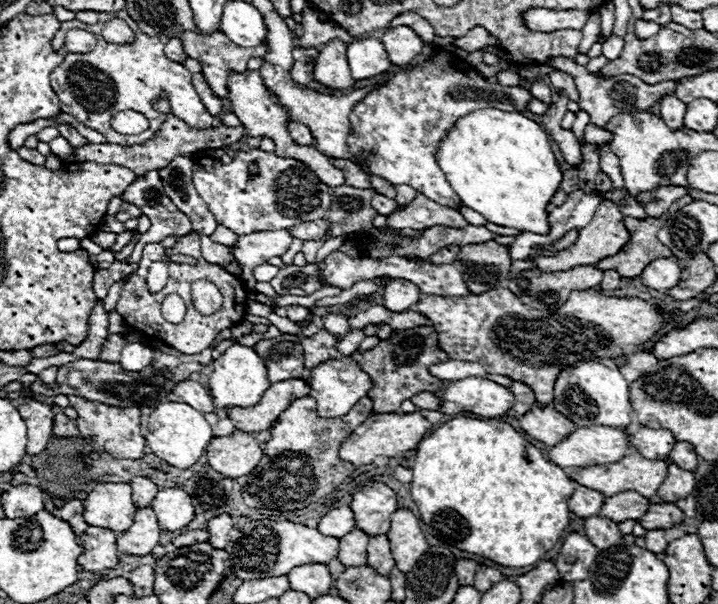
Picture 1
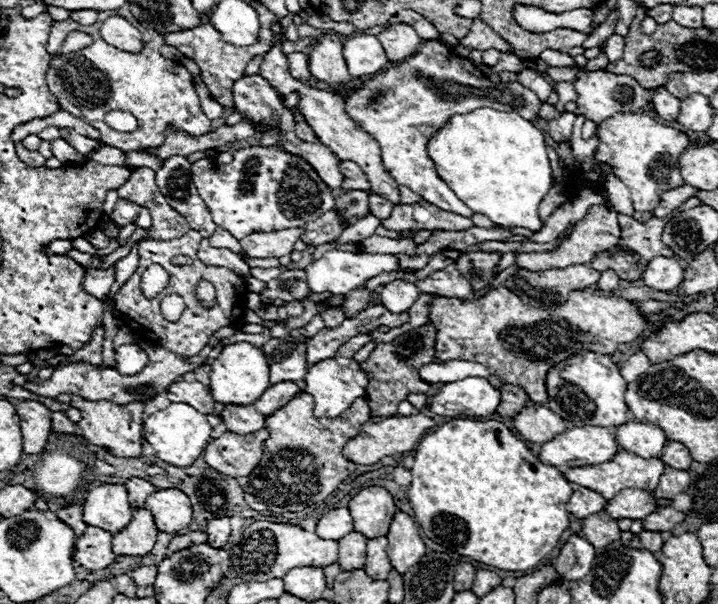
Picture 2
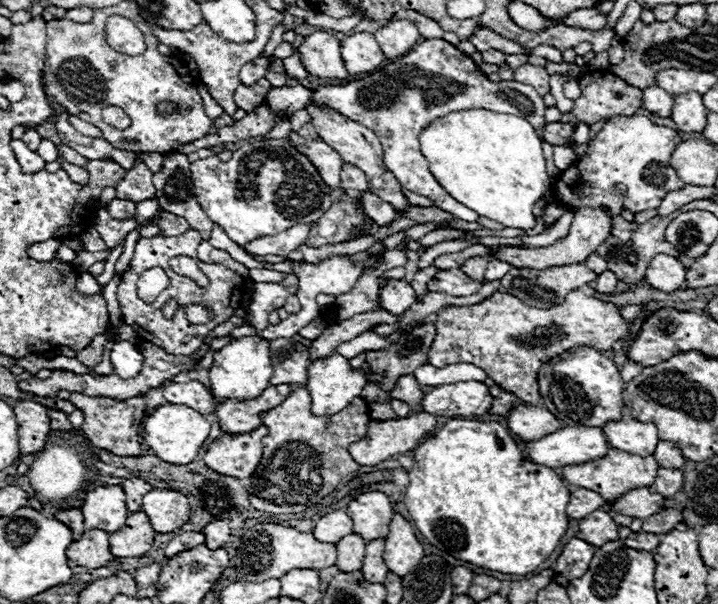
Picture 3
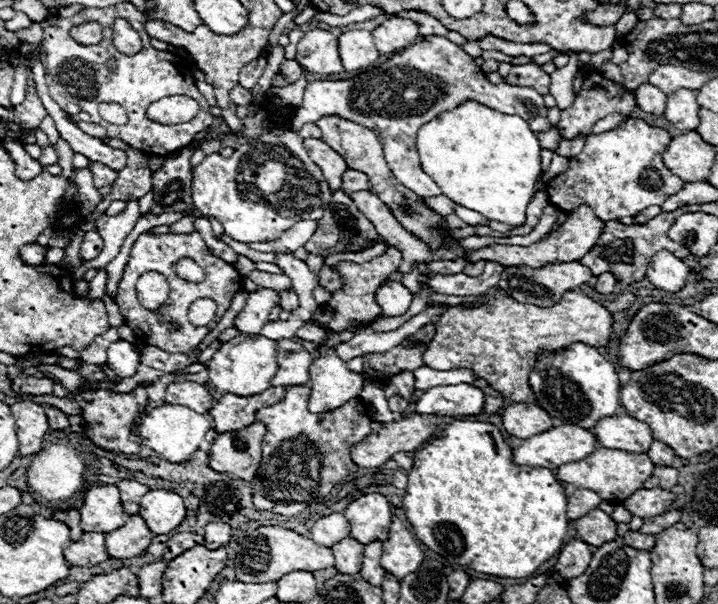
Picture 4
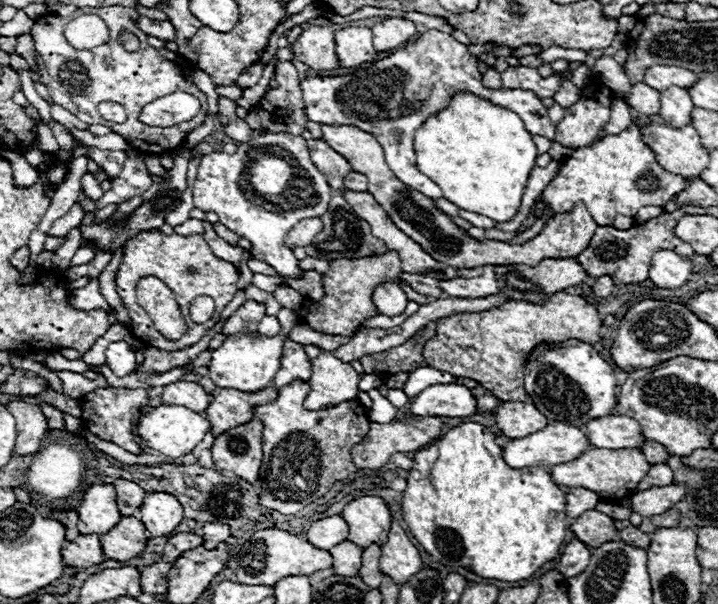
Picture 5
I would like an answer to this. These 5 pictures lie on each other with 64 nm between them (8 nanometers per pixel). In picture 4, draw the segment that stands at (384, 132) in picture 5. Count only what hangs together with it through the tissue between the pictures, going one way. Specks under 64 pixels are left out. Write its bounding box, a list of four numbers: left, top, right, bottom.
[292,34,552,198]

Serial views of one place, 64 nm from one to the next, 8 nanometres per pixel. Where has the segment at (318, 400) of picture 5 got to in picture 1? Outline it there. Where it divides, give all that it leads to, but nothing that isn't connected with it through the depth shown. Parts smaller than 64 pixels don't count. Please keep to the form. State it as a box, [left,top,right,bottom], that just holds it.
[306,358,372,418]

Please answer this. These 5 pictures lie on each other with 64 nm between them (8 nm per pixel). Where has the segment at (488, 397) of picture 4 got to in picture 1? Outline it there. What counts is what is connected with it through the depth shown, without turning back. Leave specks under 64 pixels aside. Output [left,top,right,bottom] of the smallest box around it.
[508,382,536,416]

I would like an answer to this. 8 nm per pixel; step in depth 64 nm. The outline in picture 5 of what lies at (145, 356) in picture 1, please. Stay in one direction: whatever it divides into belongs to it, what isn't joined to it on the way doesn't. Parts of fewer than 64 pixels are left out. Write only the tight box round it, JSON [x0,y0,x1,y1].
[106,342,136,376]

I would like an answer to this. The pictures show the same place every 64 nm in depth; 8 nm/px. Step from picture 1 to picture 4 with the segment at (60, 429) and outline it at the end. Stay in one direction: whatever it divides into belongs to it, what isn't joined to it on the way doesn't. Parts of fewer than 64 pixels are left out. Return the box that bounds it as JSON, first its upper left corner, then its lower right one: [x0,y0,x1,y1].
[44,406,68,430]

